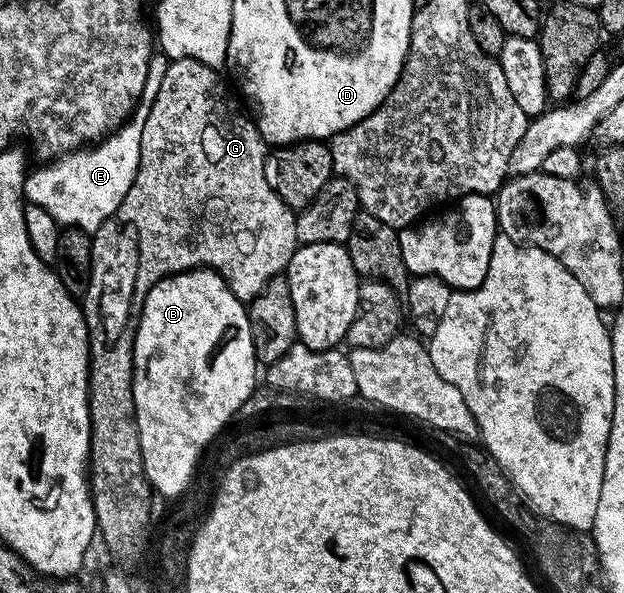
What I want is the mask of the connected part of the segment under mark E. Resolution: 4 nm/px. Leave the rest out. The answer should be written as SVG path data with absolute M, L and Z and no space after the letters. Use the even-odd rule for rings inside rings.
M133 113L129 121L112 131L107 138L87 148L74 150L70 154L61 154L59 158L47 164L40 164L37 170L35 167L25 177L23 197L33 206L46 208L46 212L50 212L50 216L54 216L54 220L60 223L61 227L79 226L81 230L95 232L116 211L118 204L126 200L126 192L130 192L134 184L134 176L140 163L143 127L144 114Z

